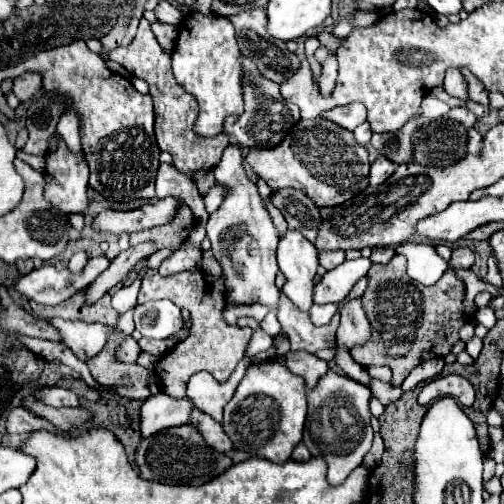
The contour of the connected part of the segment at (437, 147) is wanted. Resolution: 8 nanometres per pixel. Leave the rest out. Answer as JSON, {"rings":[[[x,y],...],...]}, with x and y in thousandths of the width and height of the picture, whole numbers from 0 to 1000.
{"rings":[[[857,236],[821,268],[817,323],[849,331],[893,331],[925,304],[925,252],[897,236]]]}

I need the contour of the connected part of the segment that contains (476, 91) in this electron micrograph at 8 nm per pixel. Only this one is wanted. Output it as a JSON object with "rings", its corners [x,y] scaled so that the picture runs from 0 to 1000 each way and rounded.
{"rings":[[[913,137],[913,141],[917,141],[917,149],[921,149],[925,161],[929,161],[929,188],[933,188],[933,196],[944,200],[944,204],[968,208],[968,181],[960,177],[960,169],[956,169],[929,137]]]}

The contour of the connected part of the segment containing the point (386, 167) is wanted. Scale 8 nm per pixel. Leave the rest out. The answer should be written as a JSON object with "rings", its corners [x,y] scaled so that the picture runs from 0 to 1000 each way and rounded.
{"rings":[[[758,308],[738,323],[738,331],[734,331],[734,367],[754,367],[754,363],[762,363],[778,343],[782,343],[782,335],[786,335],[786,323],[778,323],[774,315],[762,315]]]}

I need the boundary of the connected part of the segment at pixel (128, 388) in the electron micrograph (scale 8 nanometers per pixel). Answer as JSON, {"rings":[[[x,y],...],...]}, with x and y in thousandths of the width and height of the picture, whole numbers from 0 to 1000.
{"rings":[[[226,661],[210,688],[175,716],[175,732],[198,764],[226,768],[234,784],[250,792],[290,796],[298,784],[294,762],[302,736],[274,722],[238,720],[226,712],[230,681],[238,681],[246,669],[246,661]]]}

